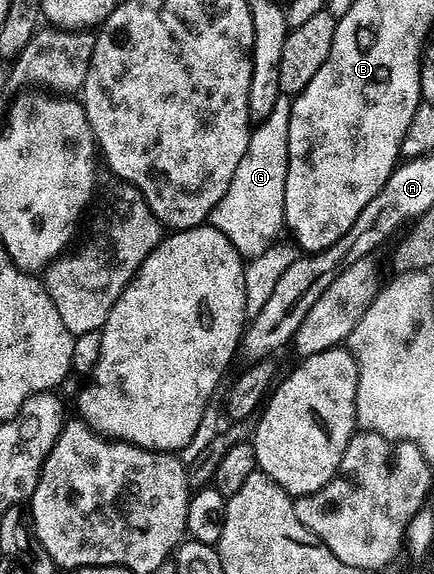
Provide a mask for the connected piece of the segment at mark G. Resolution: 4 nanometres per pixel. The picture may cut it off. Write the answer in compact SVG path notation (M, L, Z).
M280 94L275 102L275 105L273 106L271 113L269 113L265 119L258 121L258 123L252 127L246 139L247 149L245 150L245 154L241 158L241 162L237 162L237 170L233 170L233 178L229 182L229 186L225 190L220 201L217 202L217 204L213 206L211 210L209 217L209 223L211 227L221 230L221 234L225 234L225 238L227 238L229 242L233 244L236 250L238 250L240 256L244 258L259 256L261 253L263 253L263 251L265 251L266 248L268 248L268 246L273 243L276 237L278 237L275 235L277 235L279 231L282 233L285 228L283 222L283 207L285 206L285 174L287 173L287 151L289 150L289 114L291 113L291 102L292 97Z

